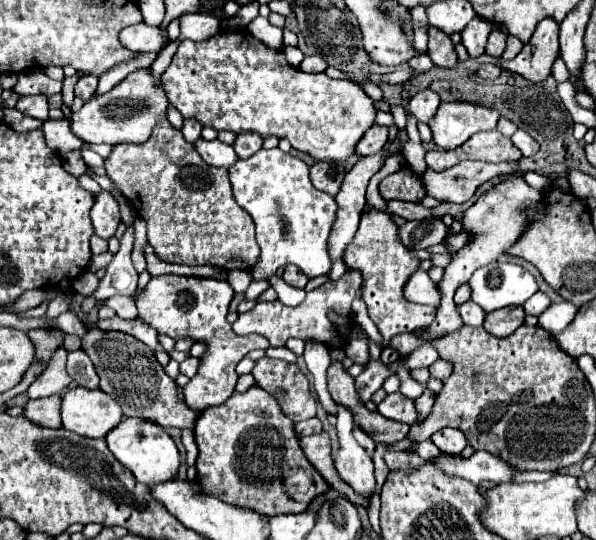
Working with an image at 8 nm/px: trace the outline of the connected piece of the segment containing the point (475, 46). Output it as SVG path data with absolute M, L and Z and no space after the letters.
M473 18L471 24L467 24L467 28L461 32L461 38L463 38L463 44L469 52L469 56L481 56L485 52L485 44L487 44L487 36L491 32L493 24L483 20L483 18Z

